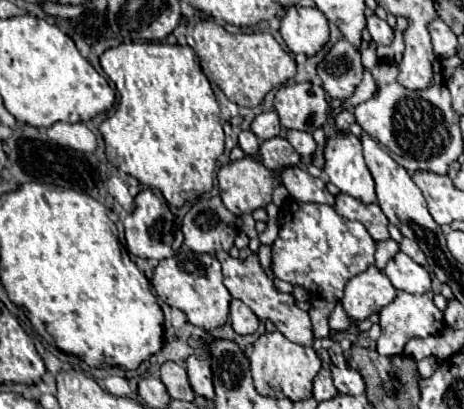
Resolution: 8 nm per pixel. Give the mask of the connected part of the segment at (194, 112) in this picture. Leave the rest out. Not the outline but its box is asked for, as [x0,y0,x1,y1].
[100,42,224,207]

